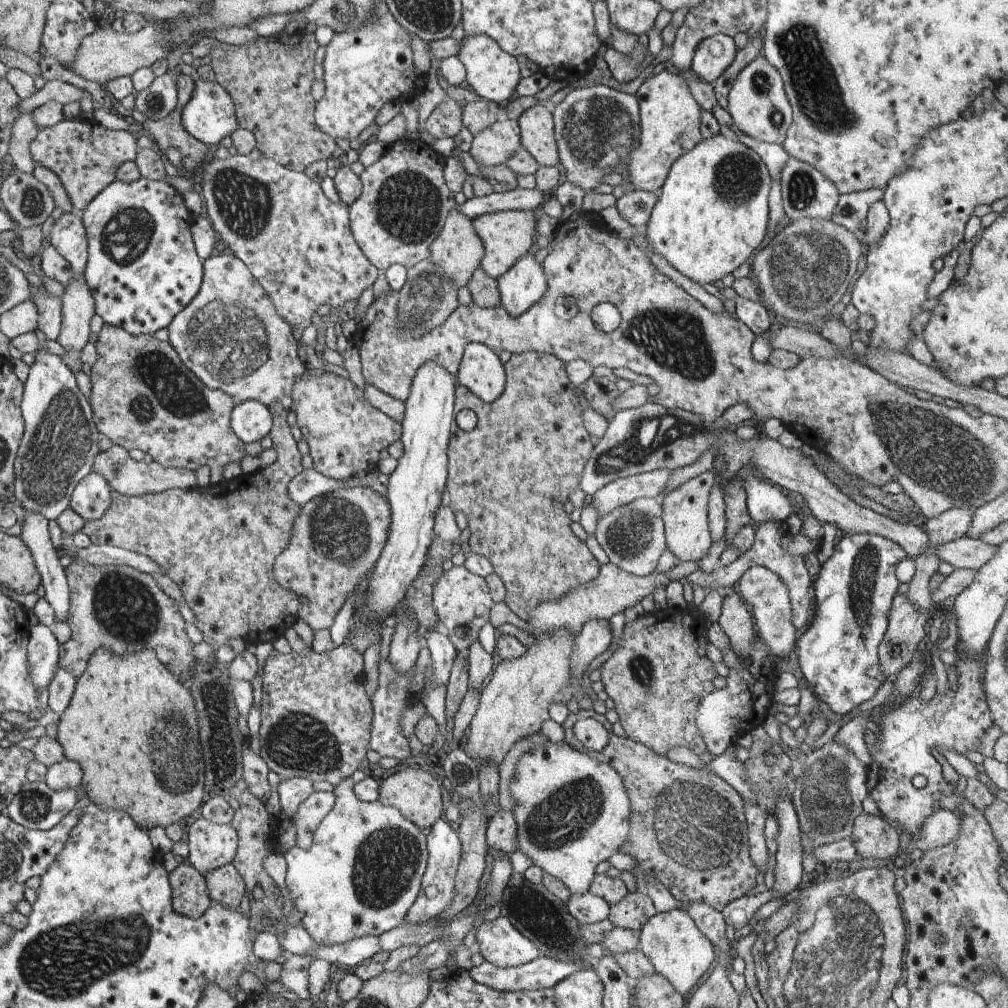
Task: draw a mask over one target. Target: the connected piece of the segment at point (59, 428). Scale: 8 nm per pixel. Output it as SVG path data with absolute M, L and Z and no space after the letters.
M39 347L33 354L23 389L22 413L25 432L18 444L14 465L14 492L12 497L21 508L42 514L47 520L57 518L70 502L70 494L78 480L90 472L93 457L99 452L97 441L101 434L94 421L90 403L81 395L73 373L62 358L51 354L46 347Z

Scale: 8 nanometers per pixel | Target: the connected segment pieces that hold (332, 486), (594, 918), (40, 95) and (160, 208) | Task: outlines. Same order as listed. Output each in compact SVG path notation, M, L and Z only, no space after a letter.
M313 468L303 469L302 473L295 475L290 480L286 491L290 500L302 507L308 500L316 496L342 488L341 482L323 476Z
M588 890L582 895L570 895L566 904L567 911L579 925L598 923L608 918L607 902Z
M47 81L39 90L35 91L33 96L19 99L21 112L32 112L34 108L45 104L45 102L54 101L59 104L67 104L68 102L79 102L81 98L81 89L62 81Z
M140 176L137 180L130 183L121 182L115 178L89 205L83 208L79 215L86 234L86 263L83 278L85 286L87 286L89 292L91 292L91 298L93 298L94 313L98 314L104 323L122 328L130 335L151 335L155 330L165 328L169 325L175 316L190 304L195 294L198 294L199 284L202 284L201 262L199 262L199 258L197 258L197 254L195 254L195 248L193 248L193 242L191 242L189 224L187 224L187 220L183 218L183 216L189 216L189 212L187 212L187 208L183 206L183 198L181 198L181 196L175 192L174 187L167 184L163 178L161 178L161 180L151 180Z

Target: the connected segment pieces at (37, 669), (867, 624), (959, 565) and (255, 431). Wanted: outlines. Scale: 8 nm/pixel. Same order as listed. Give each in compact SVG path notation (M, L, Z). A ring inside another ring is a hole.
M34 621L31 625L27 654L32 683L39 690L48 686L53 671L58 667L58 648L59 643L51 629Z
M852 534L845 536L839 540L838 544L833 547L832 554L828 559L820 564L819 571L817 572L817 578L813 580L812 589L814 592L814 612L813 618L809 623L809 627L803 632L799 638L794 642L794 652L797 656L797 664L799 665L799 670L803 678L807 680L808 687L811 692L817 698L818 702L823 701L827 704L828 708L835 713L847 713L859 706L861 702L869 700L871 696L875 694L875 690L881 686L881 683L885 680L886 674L883 672L883 669L878 663L878 654L877 649L880 643L880 640L885 634L887 625L888 625L888 612L893 600L893 597L896 595L897 586L899 586L899 581L895 577L895 566L898 562L901 562L906 557L906 552L892 540L889 540L885 537L879 537L878 535L872 534Z
M961 537L954 541L943 543L936 548L936 555L954 569L973 569L983 566L996 552L997 547L984 543L981 539Z
M243 401L233 406L230 427L244 443L260 441L269 434L273 419L269 408L257 401Z

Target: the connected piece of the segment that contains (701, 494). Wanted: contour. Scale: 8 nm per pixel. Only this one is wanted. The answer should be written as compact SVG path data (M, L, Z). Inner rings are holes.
M712 469L705 471L668 492L661 503L662 521L664 524L664 539L666 548L680 561L701 560L707 554L712 540L708 527L709 491L714 481Z

